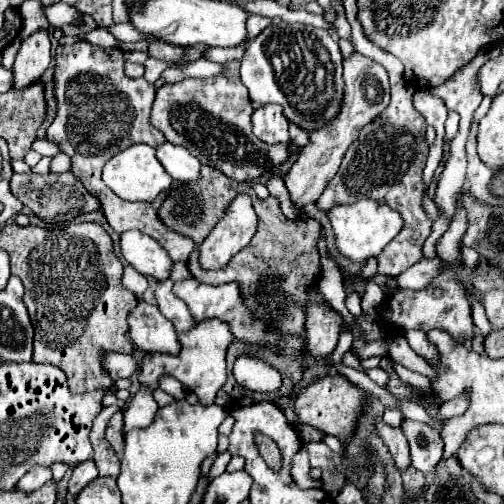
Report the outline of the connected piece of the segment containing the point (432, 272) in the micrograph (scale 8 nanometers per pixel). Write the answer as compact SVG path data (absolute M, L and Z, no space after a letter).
M422 258L418 264L408 268L396 280L398 280L400 288L424 290L424 286L428 286L432 282L432 278L436 278L436 274L440 274L440 258L432 258L432 260Z

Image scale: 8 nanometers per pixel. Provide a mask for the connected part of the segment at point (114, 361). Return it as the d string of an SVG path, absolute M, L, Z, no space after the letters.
M108 354L104 358L104 366L106 370L110 372L110 378L112 380L118 380L118 378L130 378L136 370L138 370L138 362L132 354Z

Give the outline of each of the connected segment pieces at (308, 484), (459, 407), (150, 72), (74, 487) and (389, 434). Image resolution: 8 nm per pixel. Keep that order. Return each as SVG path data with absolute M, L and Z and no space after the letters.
M300 450L300 452L292 458L292 470L290 470L292 480L302 489L322 489L323 481L319 480L319 482L314 482L314 480L308 476L308 470L310 470L308 452L306 452L306 450Z
M464 394L464 398L454 398L448 400L440 406L440 418L452 418L452 416L460 416L464 414L468 408L468 394Z
M148 58L148 60L144 62L144 68L146 68L146 72L144 72L144 80L150 82L150 84L154 84L154 82L160 78L162 70L168 68L168 64L162 62L162 60L156 60L156 58Z
M86 460L82 464L78 464L72 472L72 478L70 478L70 484L68 484L68 492L72 496L78 496L82 492L82 488L92 482L94 478L98 476L98 470L94 466L94 460Z
M378 422L378 434L382 436L384 444L390 448L390 454L394 458L394 466L400 472L406 472L410 468L410 450L408 450L408 442L406 442L402 430L390 428L384 422Z

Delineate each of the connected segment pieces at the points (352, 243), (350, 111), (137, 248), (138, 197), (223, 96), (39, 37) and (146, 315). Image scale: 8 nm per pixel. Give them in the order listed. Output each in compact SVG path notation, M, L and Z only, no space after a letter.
M358 200L354 204L340 204L330 210L330 222L336 234L336 246L342 252L342 256L356 260L356 262L366 262L368 258L376 258L384 246L402 230L404 218L390 206L384 206L382 202L372 202L372 200Z
M352 52L352 56L344 60L344 82L346 82L346 88L344 88L344 102L342 102L340 114L336 116L336 120L332 120L330 124L326 124L320 130L310 134L308 146L304 146L300 150L296 164L284 176L284 184L298 208L302 208L308 202L316 202L320 198L326 184L336 174L340 160L342 160L344 152L348 150L348 146L358 138L360 130L368 122L372 122L390 102L388 72L384 70L384 66L380 66L378 62L374 62L368 56Z
M138 230L124 232L120 236L120 248L122 256L128 264L132 264L140 274L152 276L156 282L164 282L172 274L172 258L168 258L168 252L152 238Z
M132 144L130 148L112 156L102 170L102 180L116 196L128 202L152 202L158 194L166 192L172 186L172 178L158 162L156 150L148 144Z
M226 62L226 74L212 78L186 78L156 90L152 124L172 144L188 148L202 164L222 170L236 182L254 182L288 160L288 144L268 146L252 134L250 98L240 82L240 62Z
M38 30L22 40L14 62L14 88L26 88L42 78L52 60L50 48L50 34L46 30Z
M138 304L130 316L130 338L142 352L166 352L166 354L178 354L180 342L176 336L176 330L170 320L162 316L158 306L152 304Z

